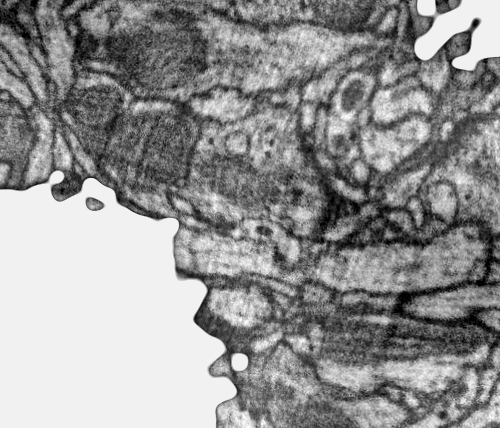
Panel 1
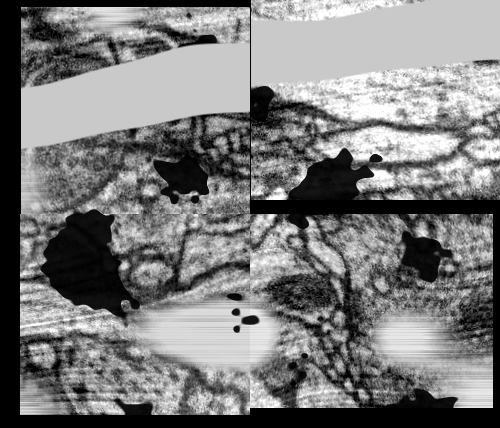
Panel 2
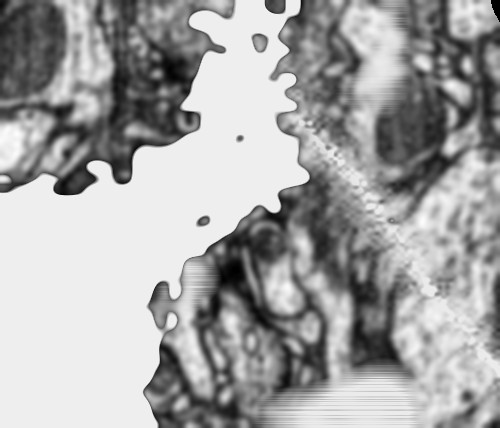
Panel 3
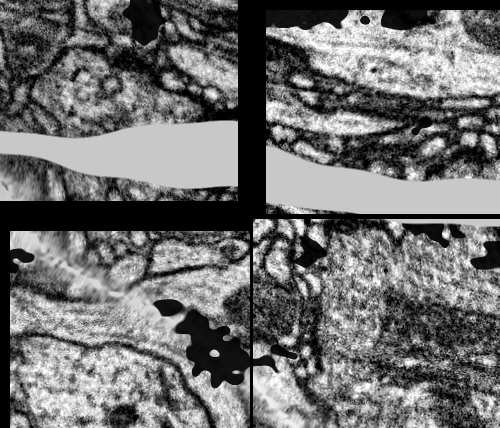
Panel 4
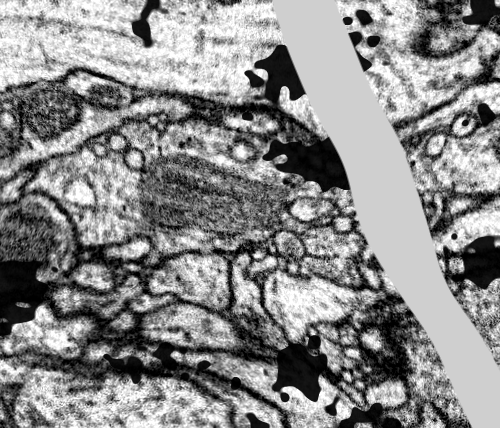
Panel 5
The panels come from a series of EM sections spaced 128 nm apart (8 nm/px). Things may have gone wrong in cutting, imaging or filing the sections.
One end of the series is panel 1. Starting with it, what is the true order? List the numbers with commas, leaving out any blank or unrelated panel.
1, 5, 2, 4, 3

